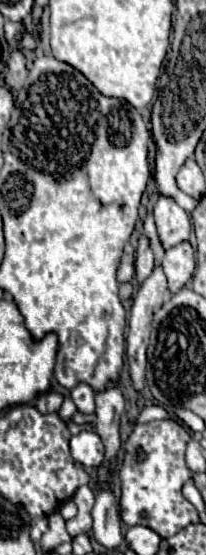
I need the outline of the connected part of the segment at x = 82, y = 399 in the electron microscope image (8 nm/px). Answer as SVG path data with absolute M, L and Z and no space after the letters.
M78 383L72 391L70 391L72 401L76 403L78 411L82 413L94 413L94 389L86 383Z

